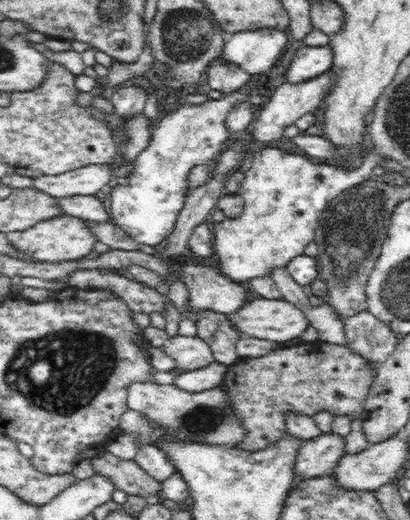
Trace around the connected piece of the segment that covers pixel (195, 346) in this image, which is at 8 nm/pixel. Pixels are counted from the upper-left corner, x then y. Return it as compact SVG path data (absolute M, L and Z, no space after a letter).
M177 335L168 339L162 349L177 362L179 369L197 370L215 361L211 347L198 335Z

